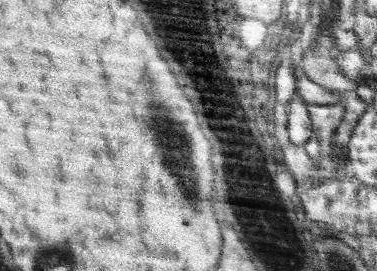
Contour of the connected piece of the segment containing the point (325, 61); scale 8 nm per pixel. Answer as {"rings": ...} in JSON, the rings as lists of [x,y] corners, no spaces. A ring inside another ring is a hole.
{"rings":[[[316,40],[311,50],[313,52],[305,50],[305,56],[303,56],[305,74],[311,82],[323,86],[325,90],[339,90],[339,92],[361,89],[357,82],[343,74],[334,58],[329,55],[328,50],[322,49],[321,53],[317,50]]]}

